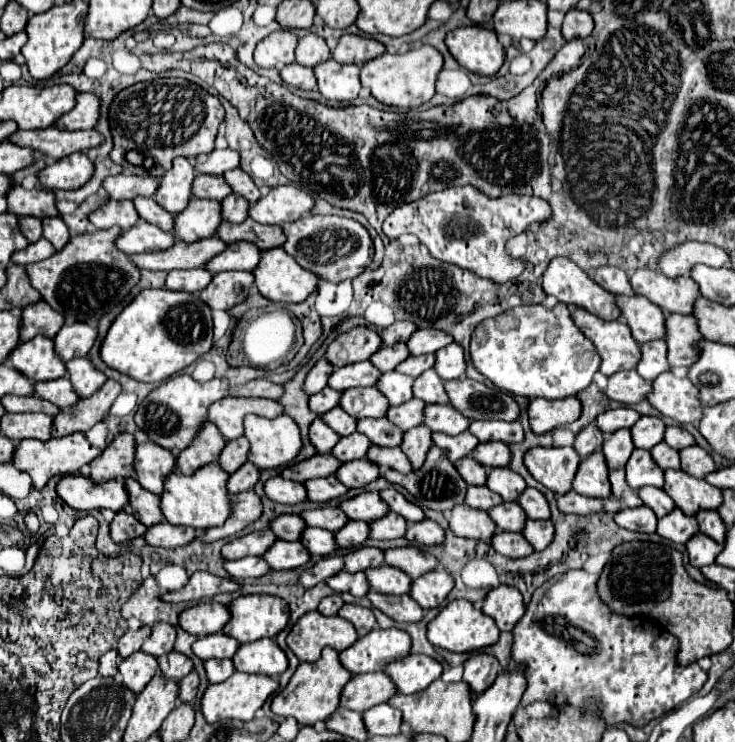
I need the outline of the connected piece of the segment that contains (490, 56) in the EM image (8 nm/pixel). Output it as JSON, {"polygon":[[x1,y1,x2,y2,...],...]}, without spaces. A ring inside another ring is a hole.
{"polygon":[[459,27,447,33,445,45,461,67,477,75,495,75,505,59,505,49,495,31,483,27]]}

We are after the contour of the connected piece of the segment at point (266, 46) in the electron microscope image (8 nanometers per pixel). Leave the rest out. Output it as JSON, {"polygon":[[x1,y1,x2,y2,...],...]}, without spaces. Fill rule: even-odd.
{"polygon":[[279,29,257,43,255,63,259,67,281,69,295,61,295,47,297,47,297,37,287,29]]}

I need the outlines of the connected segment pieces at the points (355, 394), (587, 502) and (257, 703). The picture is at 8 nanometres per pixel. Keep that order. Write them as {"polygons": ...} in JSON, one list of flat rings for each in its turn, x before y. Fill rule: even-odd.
{"polygons":[[[349,389,343,391,341,409,351,413,357,419,363,417,387,417,389,401,379,389]],[[575,491,563,495,557,499,557,505,563,513,575,513,575,515,589,515,589,513,617,513,621,509,621,503,615,499,595,499,595,497,585,497]],[[233,673,229,679,217,685,207,685,203,697,201,697,201,713,209,723,217,723,221,719,239,719,239,721,251,721,255,711,263,707,267,697,275,693,279,687,279,681,275,677,267,675,247,675,247,673]]]}

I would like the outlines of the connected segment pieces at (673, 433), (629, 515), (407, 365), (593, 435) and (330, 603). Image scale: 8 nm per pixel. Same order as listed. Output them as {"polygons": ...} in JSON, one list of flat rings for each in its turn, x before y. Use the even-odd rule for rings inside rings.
{"polygons":[[[671,425,667,427,667,433,665,433,665,443,677,451,685,449,685,447,691,447,695,445,695,439,689,431,685,431,683,427,677,427,677,425]],[[635,507,635,509,621,509,615,515,615,523,623,529,637,531,637,533,655,533,657,517,649,507]],[[411,355,407,361,403,361,403,365,399,365,397,371,411,377,419,377,427,369,433,369,433,365,435,365,435,355,419,355,419,357]],[[595,423,587,425,577,437,575,437,575,451,579,453,581,459,589,457,593,451,601,449,603,447,603,441,605,441,605,435,599,431,599,427]],[[331,595,319,603,319,613,321,615,335,615,341,607,343,607,343,599,339,595]]]}

